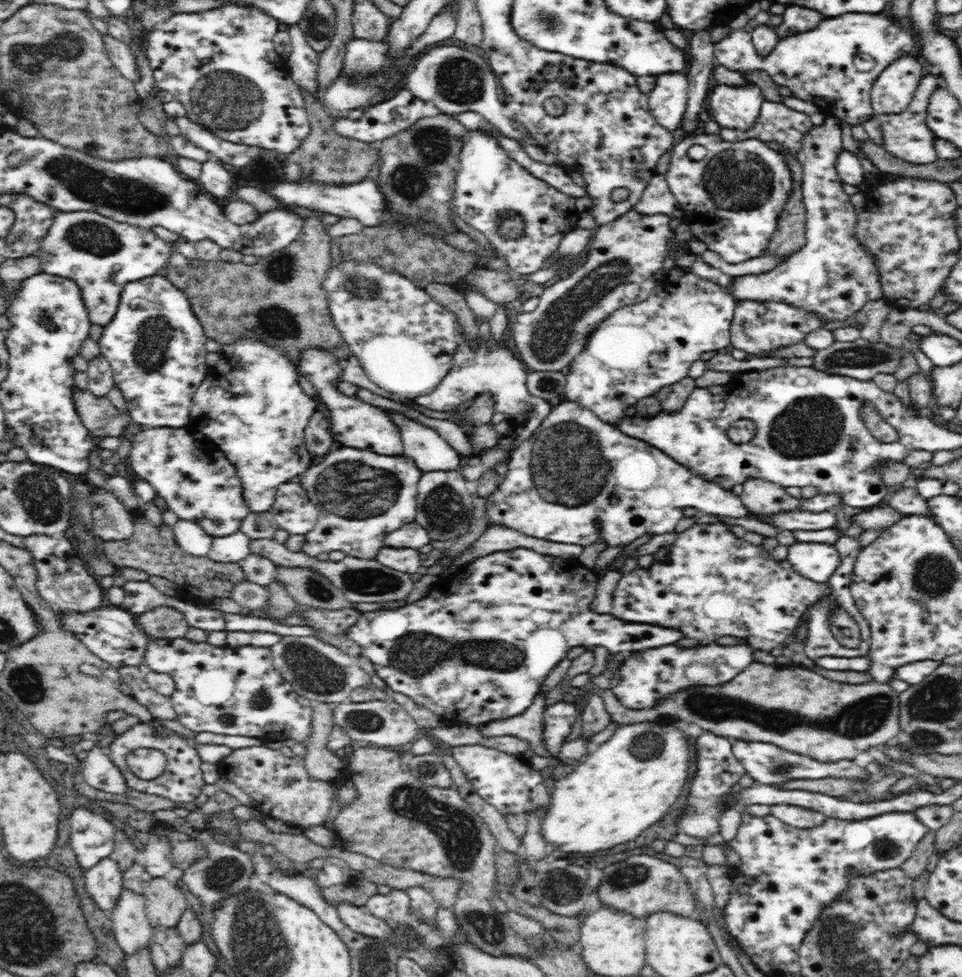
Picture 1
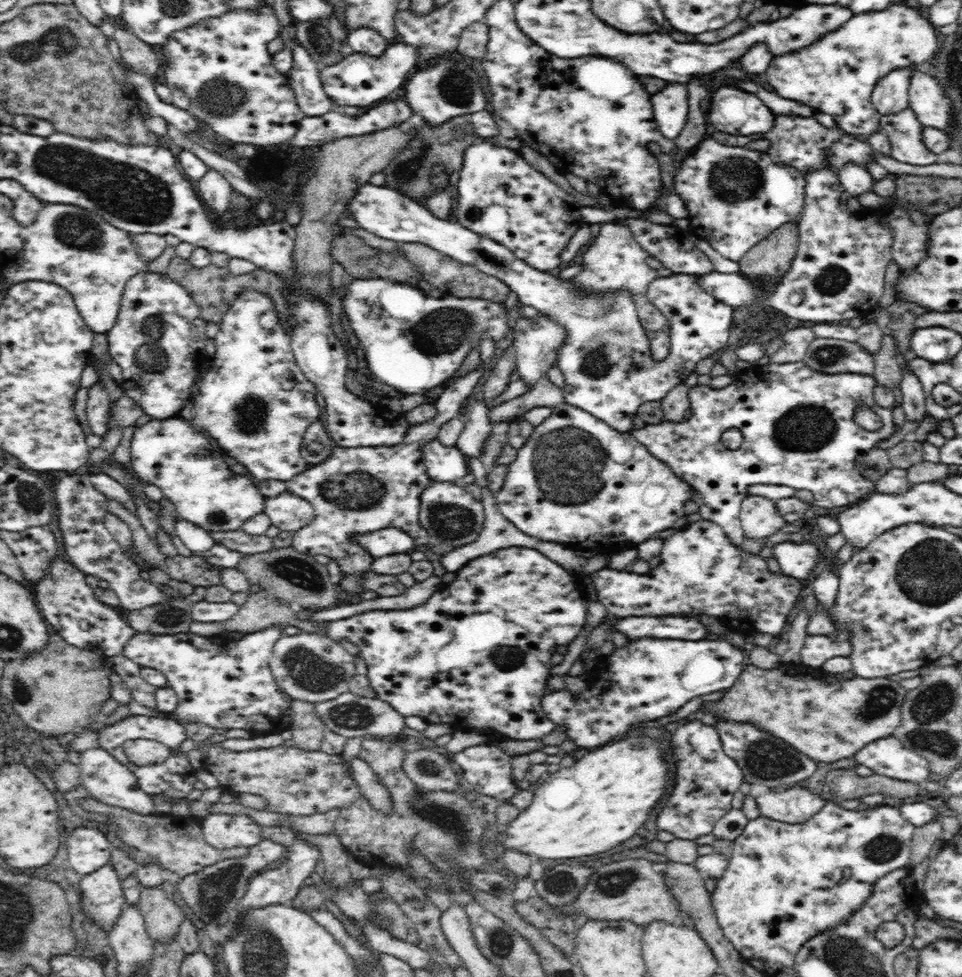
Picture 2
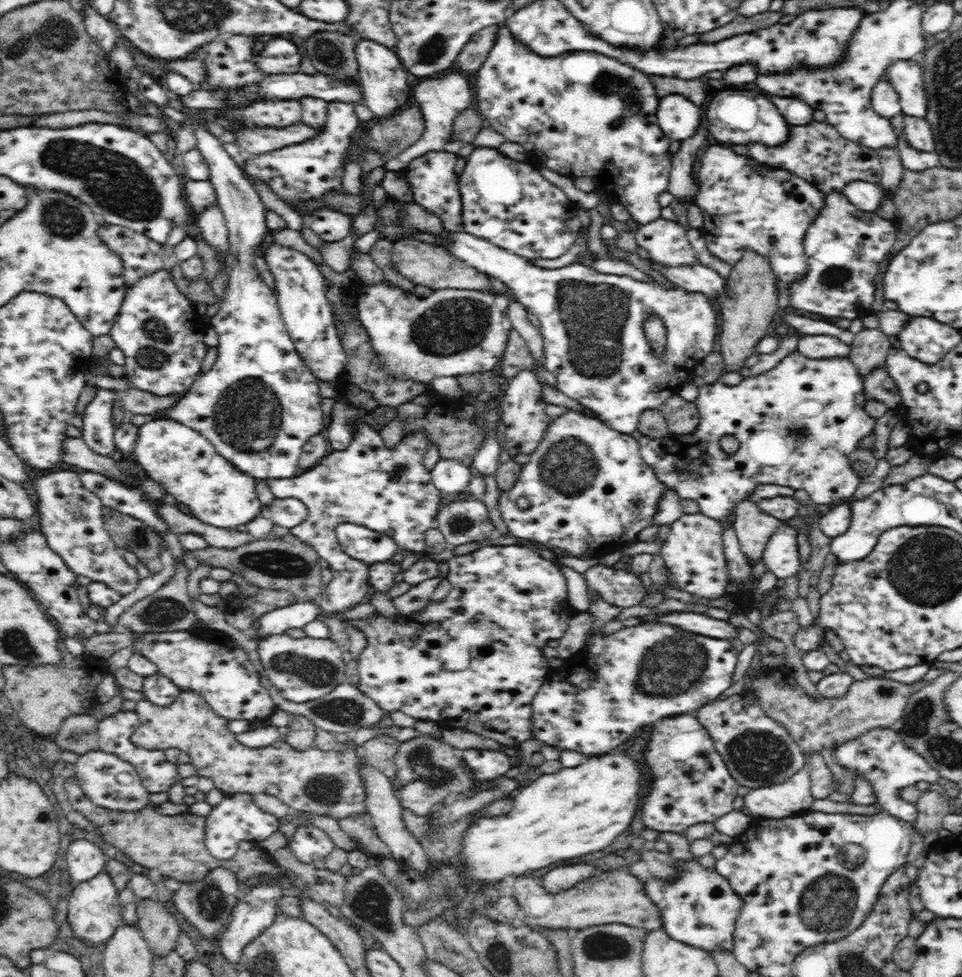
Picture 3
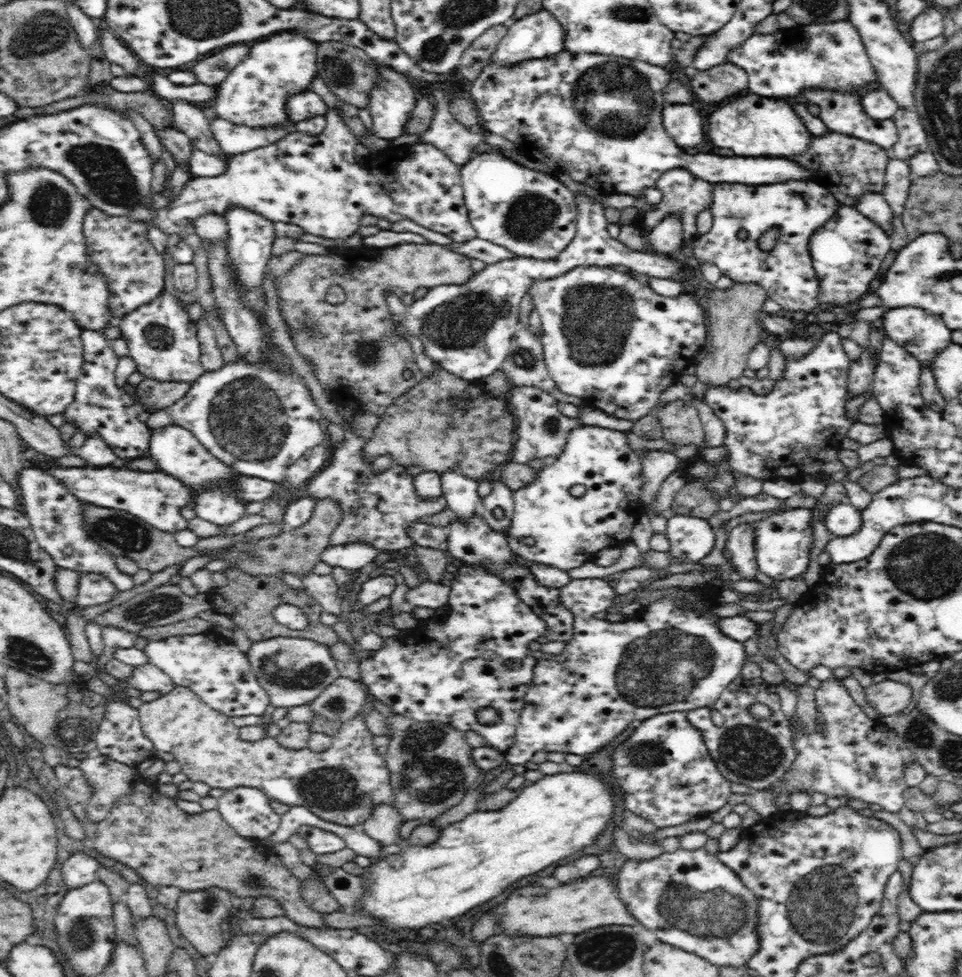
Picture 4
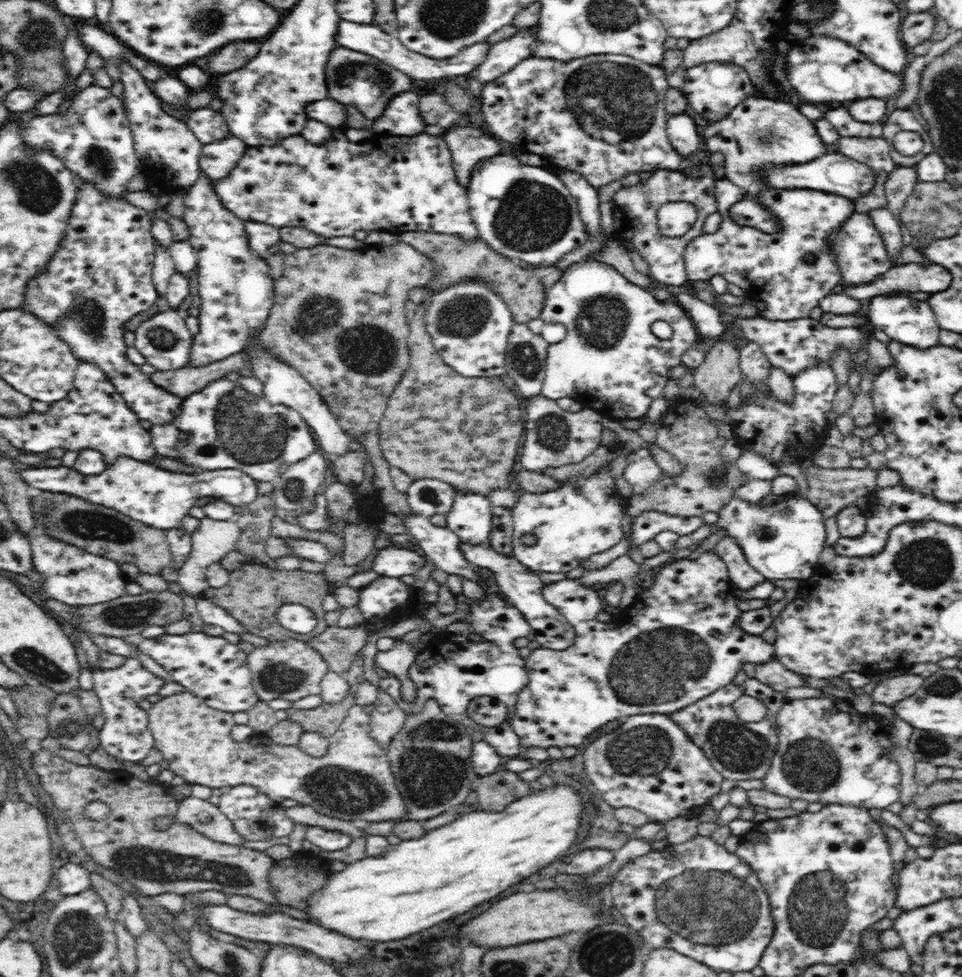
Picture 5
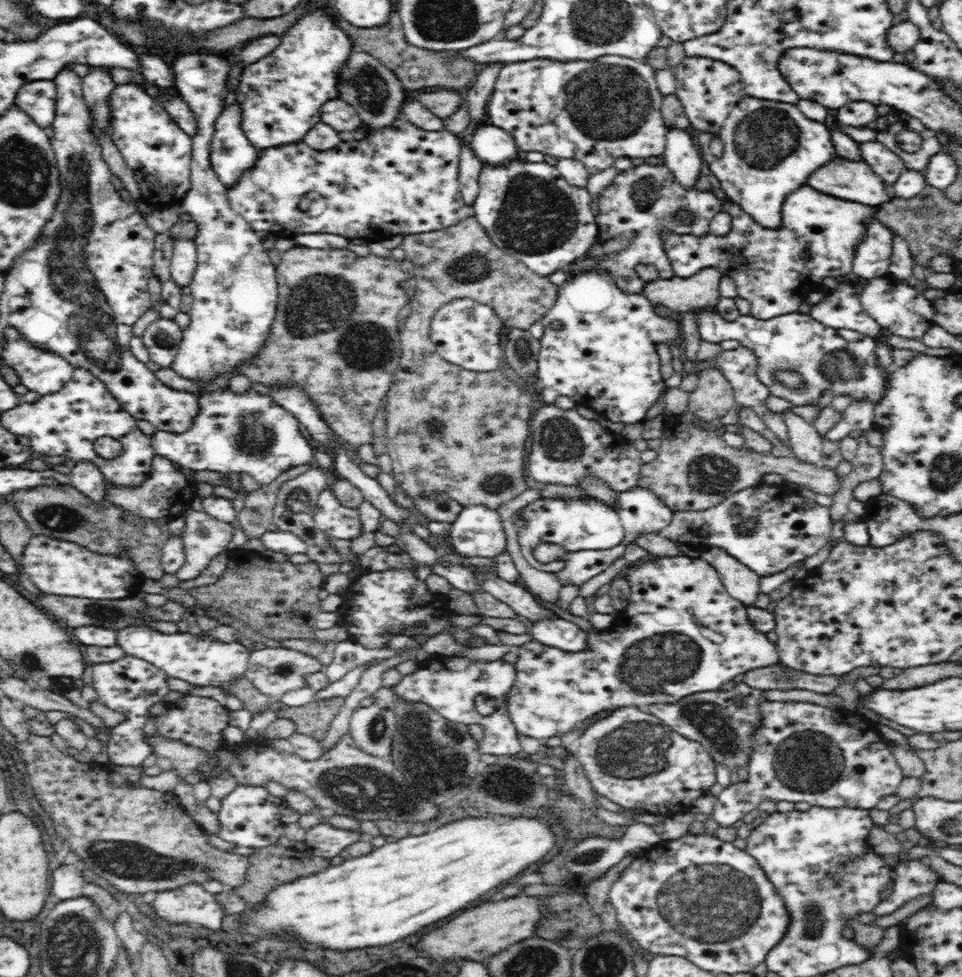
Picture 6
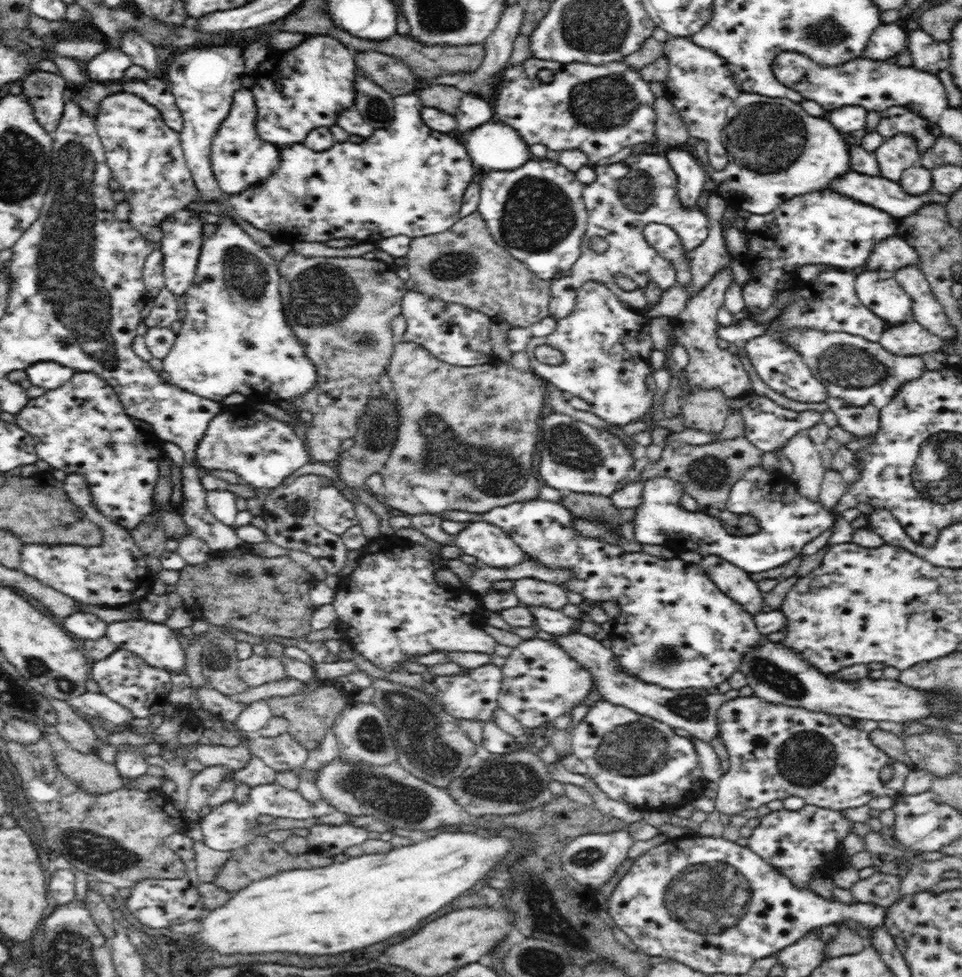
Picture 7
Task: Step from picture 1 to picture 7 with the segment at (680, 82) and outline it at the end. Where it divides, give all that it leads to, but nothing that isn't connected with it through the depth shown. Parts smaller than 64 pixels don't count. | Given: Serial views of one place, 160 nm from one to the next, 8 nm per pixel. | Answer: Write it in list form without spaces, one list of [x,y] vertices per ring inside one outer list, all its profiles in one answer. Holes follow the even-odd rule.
[[[683,146],[681,147],[672,147],[672,152],[670,152],[670,150],[668,150],[668,154],[664,154],[664,157],[666,157],[666,159],[668,159],[668,163],[670,163],[670,167],[673,169],[673,172],[677,174],[677,192],[678,192],[678,197],[680,198],[680,203],[682,203],[682,207],[684,207],[684,209],[694,209],[697,206],[697,202],[698,202],[698,198],[700,198],[700,195],[702,194],[702,191],[704,191],[704,184],[706,184],[708,178],[706,178],[707,174],[704,170],[704,168],[702,167],[701,163],[699,162],[699,160],[693,155],[690,146],[688,146],[688,150],[674,150],[674,148],[684,148]]]

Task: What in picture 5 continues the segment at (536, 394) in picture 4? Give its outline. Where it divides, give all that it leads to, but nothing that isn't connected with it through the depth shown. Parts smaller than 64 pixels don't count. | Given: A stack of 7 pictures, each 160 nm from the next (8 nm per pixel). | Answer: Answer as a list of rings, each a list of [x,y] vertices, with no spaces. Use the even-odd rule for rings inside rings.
[[[541,393],[523,398],[523,401],[525,402],[525,432],[522,438],[522,454],[517,458],[519,468],[543,473],[546,468],[578,464],[599,448],[600,421],[603,416],[598,410],[584,408],[572,413],[558,407],[555,400],[550,400]]]

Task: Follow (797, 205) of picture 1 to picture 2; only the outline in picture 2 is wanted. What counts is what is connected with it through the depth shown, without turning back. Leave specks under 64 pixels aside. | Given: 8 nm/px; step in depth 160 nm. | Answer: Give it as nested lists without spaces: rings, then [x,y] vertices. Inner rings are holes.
[[[786,223],[776,229],[737,262],[742,276],[767,280],[769,288],[788,272],[800,242],[798,224]]]

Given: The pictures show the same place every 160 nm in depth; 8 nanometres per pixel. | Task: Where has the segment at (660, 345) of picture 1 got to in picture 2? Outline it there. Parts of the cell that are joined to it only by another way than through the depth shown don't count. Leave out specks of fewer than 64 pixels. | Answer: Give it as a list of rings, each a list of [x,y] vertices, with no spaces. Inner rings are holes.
[[[367,183],[362,186],[348,204],[348,213],[358,221],[361,228],[380,238],[400,243],[419,243],[448,256],[458,263],[476,267],[484,274],[499,278],[516,293],[522,306],[531,306],[540,315],[548,317],[565,328],[564,342],[557,348],[555,366],[558,366],[565,378],[562,388],[564,402],[583,408],[596,418],[603,420],[608,426],[618,432],[628,432],[632,429],[632,416],[638,414],[641,404],[651,401],[661,401],[670,390],[684,382],[699,360],[708,358],[728,344],[728,334],[732,326],[733,314],[736,308],[720,303],[720,300],[710,296],[701,286],[698,286],[695,275],[672,273],[668,276],[658,276],[647,286],[645,297],[666,316],[670,327],[670,352],[664,360],[654,360],[651,355],[650,341],[644,327],[641,326],[634,297],[630,291],[596,292],[582,291],[574,287],[572,279],[560,278],[552,272],[532,268],[532,265],[516,258],[508,249],[497,244],[490,238],[478,235],[464,228],[456,220],[440,220],[434,217],[425,207],[412,201],[394,188],[373,186]]]

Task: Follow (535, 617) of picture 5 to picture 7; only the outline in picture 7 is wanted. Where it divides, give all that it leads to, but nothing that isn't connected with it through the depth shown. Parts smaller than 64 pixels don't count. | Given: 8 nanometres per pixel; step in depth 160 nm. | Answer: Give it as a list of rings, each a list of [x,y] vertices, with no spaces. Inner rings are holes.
[[[578,631],[555,636],[556,644],[576,660],[584,669],[590,671],[596,690],[602,700],[630,708],[637,714],[658,720],[674,730],[685,732],[693,738],[710,743],[714,738],[720,739],[718,731],[718,710],[728,700],[739,697],[739,690],[732,689],[726,694],[708,694],[706,689],[686,688],[686,690],[669,690],[656,684],[645,684],[642,680],[624,672],[612,650],[605,648],[600,640],[588,637]]]

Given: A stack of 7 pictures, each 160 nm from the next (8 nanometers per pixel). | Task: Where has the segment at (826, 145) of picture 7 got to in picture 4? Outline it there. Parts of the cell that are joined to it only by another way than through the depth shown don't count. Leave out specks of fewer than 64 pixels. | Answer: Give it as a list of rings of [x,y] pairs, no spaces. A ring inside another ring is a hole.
[[[745,92],[717,106],[709,116],[707,140],[718,148],[730,148],[736,156],[798,156],[808,150],[813,134],[792,104]]]

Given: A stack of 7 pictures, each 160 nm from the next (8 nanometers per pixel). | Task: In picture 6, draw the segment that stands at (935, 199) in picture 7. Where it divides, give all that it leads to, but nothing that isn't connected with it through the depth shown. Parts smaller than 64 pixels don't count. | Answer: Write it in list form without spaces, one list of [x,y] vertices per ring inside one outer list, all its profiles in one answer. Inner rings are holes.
[[[838,158],[830,164],[830,170],[828,170],[828,164],[824,168],[820,168],[818,172],[814,172],[806,186],[812,186],[815,190],[834,196],[840,199],[848,200],[851,202],[858,202],[872,208],[880,208],[880,206],[891,202],[894,198],[890,186],[884,183],[884,180],[880,176],[876,176],[872,171],[872,168],[866,164],[866,162],[850,162],[850,160],[844,160],[844,158]]]

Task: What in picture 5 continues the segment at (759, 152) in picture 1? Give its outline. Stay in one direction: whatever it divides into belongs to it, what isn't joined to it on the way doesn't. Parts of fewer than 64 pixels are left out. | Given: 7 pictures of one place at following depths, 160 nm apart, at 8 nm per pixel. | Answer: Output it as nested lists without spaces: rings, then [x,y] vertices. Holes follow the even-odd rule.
[[[716,178],[715,196],[717,212],[722,218],[720,229],[713,234],[704,233],[686,246],[684,264],[689,280],[709,281],[716,274],[723,276],[729,284],[745,290],[748,299],[764,302],[766,308],[760,313],[767,320],[810,317],[811,310],[820,304],[820,299],[834,292],[833,288],[840,284],[842,273],[834,261],[831,237],[856,213],[853,200],[806,188],[770,188],[757,198],[779,219],[780,231],[766,234],[750,226],[742,226],[730,217],[732,206],[744,200],[744,190],[740,187]],[[805,255],[814,255],[815,262],[806,264]]]

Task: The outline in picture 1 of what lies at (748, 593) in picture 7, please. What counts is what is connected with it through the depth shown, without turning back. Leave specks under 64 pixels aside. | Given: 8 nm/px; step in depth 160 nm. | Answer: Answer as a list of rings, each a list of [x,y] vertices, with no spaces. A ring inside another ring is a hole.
[[[748,478],[743,483],[739,497],[749,514],[755,518],[766,518],[780,512],[799,510],[801,500],[804,499],[790,496],[783,486],[763,478]]]

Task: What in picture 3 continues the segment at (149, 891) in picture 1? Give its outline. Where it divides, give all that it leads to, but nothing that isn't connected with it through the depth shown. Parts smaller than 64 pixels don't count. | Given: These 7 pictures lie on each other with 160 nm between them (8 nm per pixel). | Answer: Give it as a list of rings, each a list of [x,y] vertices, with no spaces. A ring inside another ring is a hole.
[[[155,897],[137,900],[137,926],[154,956],[166,956],[175,950],[181,932],[177,917],[172,915],[165,903]]]

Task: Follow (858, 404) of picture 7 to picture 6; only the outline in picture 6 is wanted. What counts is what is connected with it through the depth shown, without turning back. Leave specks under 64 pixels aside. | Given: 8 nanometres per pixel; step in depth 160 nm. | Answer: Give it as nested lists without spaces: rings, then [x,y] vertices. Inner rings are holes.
[[[694,309],[697,314],[698,333],[700,338],[706,340],[707,343],[714,342],[718,344],[724,340],[738,340],[740,347],[744,346],[754,351],[757,358],[757,377],[768,387],[768,391],[776,397],[789,400],[794,406],[816,405],[822,394],[826,394],[826,390],[830,390],[833,396],[851,396],[852,402],[858,400],[869,400],[876,405],[884,398],[884,390],[888,384],[888,376],[893,368],[884,368],[878,365],[875,349],[876,343],[870,336],[860,334],[854,330],[846,328],[830,328],[822,325],[820,322],[812,319],[809,314],[801,314],[799,312],[790,312],[789,314],[776,316],[770,320],[759,320],[755,317],[746,315],[740,316],[735,322],[726,322],[722,316],[716,311],[706,311],[702,309]],[[777,370],[796,371],[802,376],[802,386],[800,388],[788,388],[780,382],[774,380],[774,373]]]

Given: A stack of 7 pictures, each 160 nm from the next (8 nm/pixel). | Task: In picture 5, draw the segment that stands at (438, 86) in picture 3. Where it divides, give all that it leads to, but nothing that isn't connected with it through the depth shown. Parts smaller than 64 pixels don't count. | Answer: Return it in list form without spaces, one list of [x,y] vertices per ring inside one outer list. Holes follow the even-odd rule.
[[[463,125],[450,126],[442,133],[452,153],[453,168],[460,186],[468,190],[471,177],[480,160],[500,155],[502,146],[495,136],[485,135],[480,129]]]

